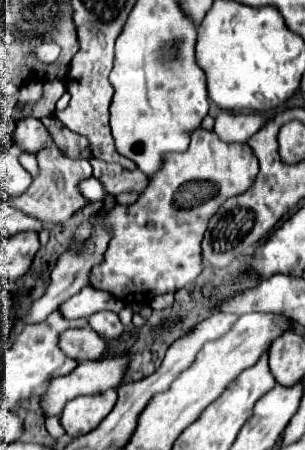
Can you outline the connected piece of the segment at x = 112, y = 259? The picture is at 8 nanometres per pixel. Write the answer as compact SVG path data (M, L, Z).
M204 127L196 129L190 137L190 147L184 153L164 155L164 165L150 175L146 193L140 193L132 205L118 205L108 217L90 217L82 221L68 249L80 251L92 225L104 221L112 225L112 241L104 251L104 261L88 275L88 285L108 291L126 301L130 293L132 303L150 303L162 293L178 291L192 283L202 273L202 237L208 221L216 215L218 207L232 195L244 193L258 173L258 159L246 143L224 143L214 131Z

